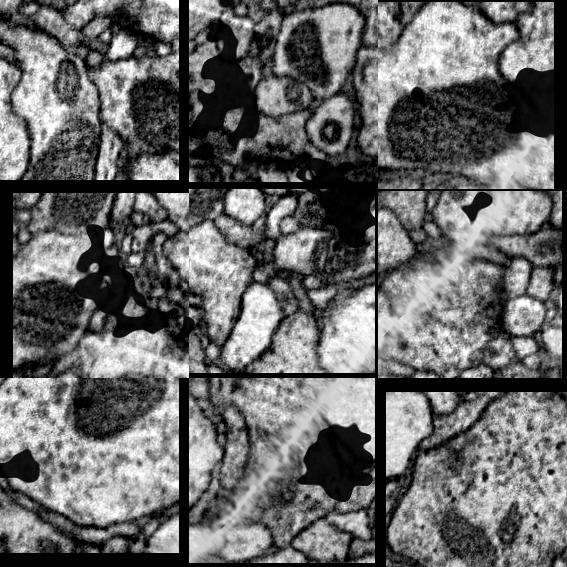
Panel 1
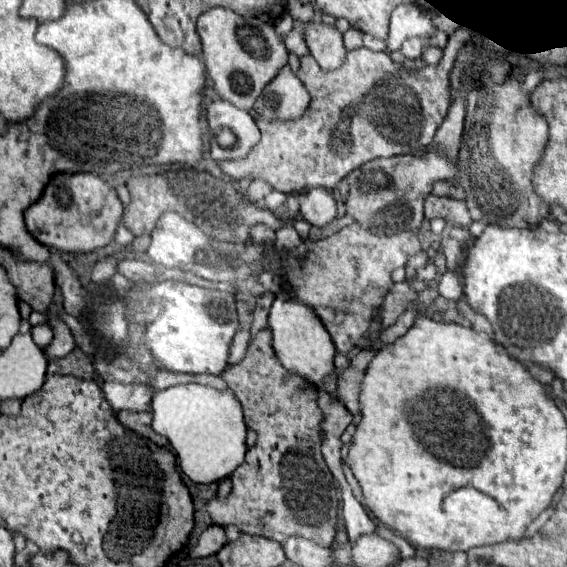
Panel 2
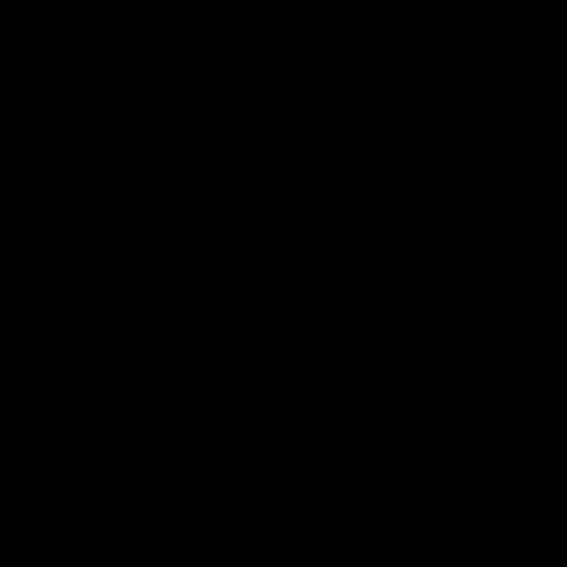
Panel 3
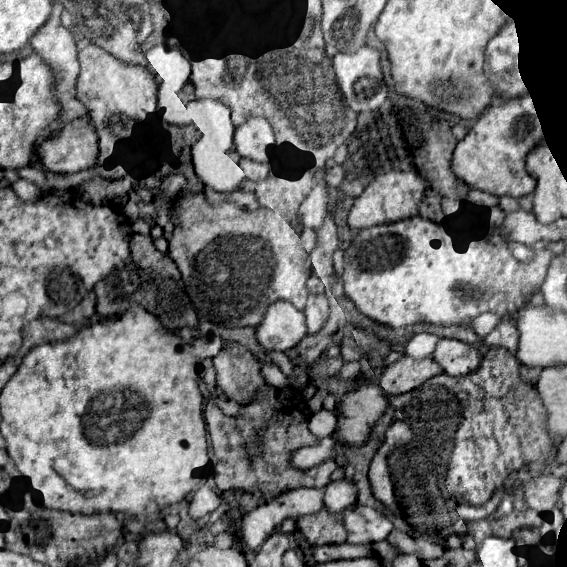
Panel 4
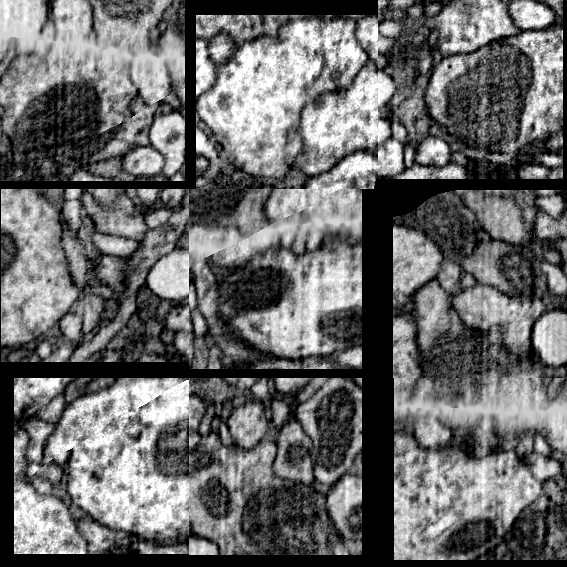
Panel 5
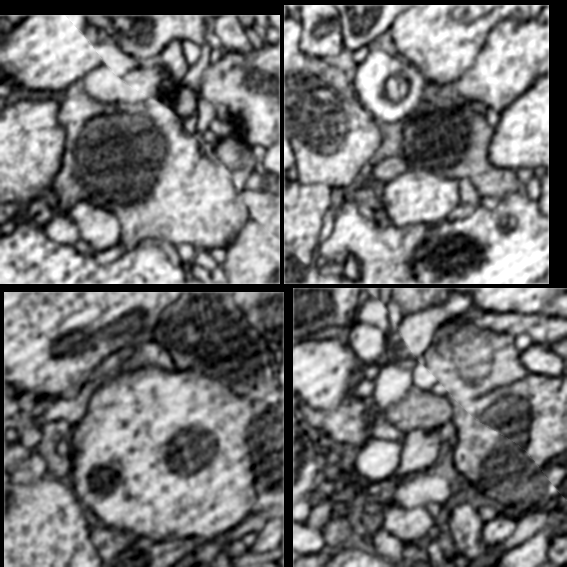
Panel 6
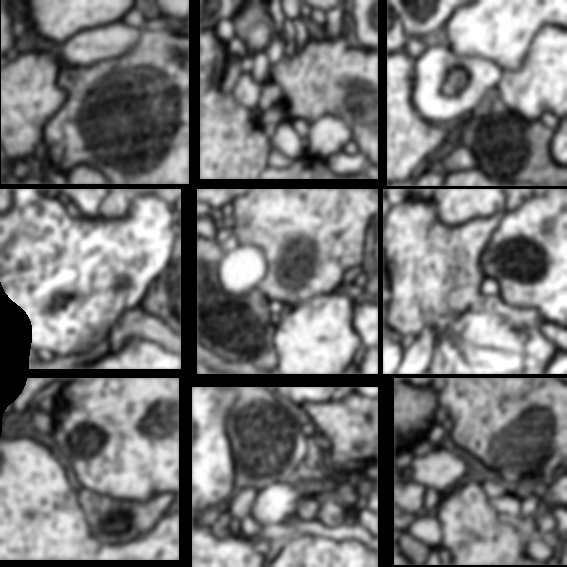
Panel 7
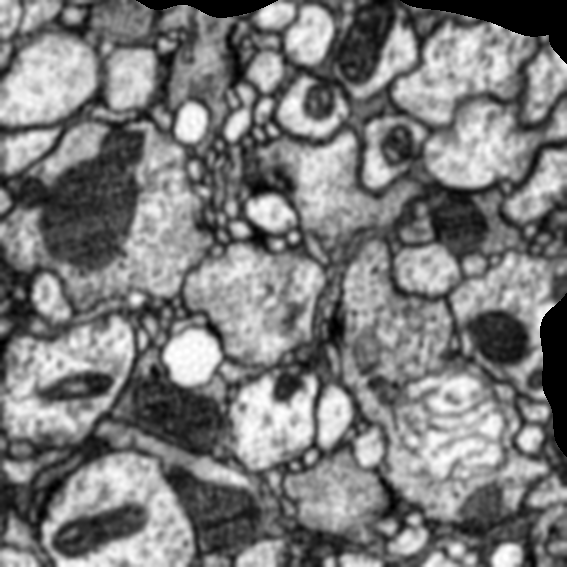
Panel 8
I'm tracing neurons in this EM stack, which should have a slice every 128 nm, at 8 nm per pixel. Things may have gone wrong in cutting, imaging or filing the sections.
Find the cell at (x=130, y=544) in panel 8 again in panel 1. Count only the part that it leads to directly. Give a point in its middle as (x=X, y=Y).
(x=108, y=392)

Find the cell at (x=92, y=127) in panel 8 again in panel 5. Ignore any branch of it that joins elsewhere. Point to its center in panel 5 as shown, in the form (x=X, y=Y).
(x=506, y=384)

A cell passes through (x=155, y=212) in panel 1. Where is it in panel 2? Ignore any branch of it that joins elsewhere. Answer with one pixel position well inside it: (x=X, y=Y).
(x=454, y=211)

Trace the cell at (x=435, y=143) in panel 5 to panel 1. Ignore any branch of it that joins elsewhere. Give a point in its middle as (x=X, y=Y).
(x=356, y=523)

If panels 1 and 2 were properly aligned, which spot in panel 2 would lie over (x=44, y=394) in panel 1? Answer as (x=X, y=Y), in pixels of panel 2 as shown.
(x=512, y=411)

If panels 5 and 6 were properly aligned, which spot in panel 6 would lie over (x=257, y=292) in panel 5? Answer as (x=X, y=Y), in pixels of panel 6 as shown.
(x=428, y=255)

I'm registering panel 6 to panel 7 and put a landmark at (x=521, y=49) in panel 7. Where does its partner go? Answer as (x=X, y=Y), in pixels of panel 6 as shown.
(x=469, y=48)

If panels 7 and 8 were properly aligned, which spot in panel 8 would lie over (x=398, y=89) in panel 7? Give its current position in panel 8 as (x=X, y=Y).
(x=339, y=165)

